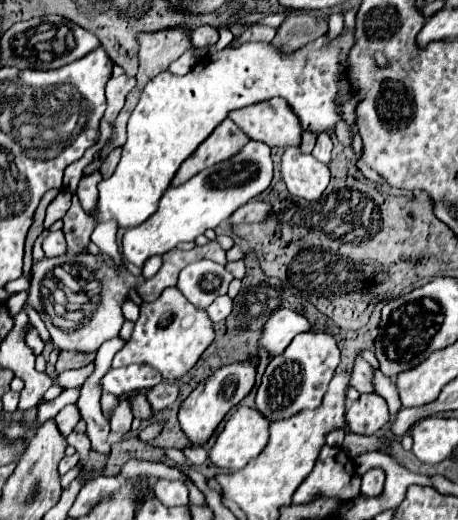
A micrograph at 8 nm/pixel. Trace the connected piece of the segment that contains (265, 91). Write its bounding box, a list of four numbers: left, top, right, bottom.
[90,31,354,229]

